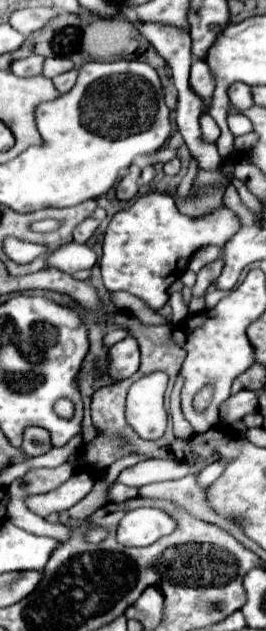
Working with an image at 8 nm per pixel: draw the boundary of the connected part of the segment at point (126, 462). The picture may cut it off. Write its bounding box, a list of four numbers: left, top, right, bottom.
[104,453,148,487]

